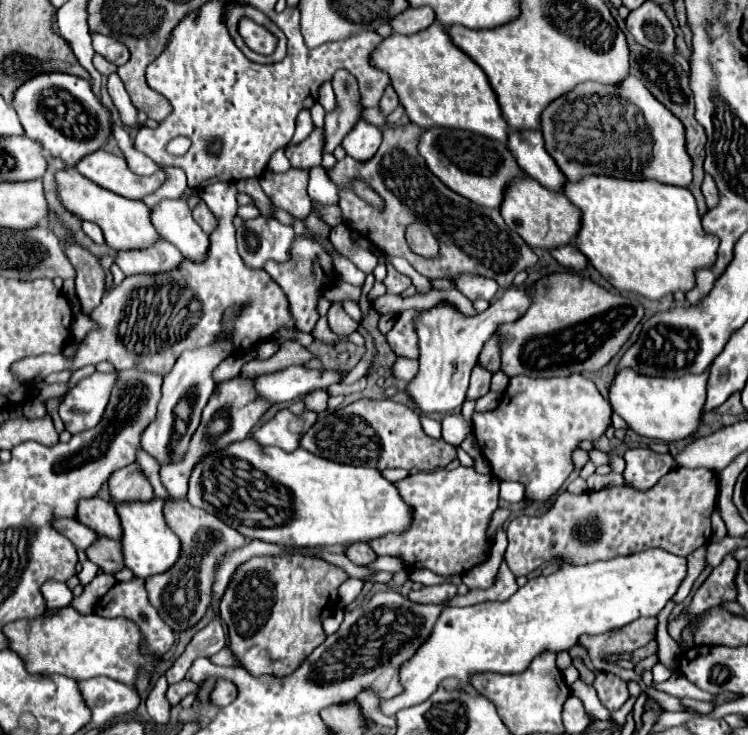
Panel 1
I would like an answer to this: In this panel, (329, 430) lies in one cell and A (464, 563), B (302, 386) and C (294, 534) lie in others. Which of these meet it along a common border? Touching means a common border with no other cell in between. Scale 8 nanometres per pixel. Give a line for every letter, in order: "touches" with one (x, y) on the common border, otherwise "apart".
A: touches (428, 470)
B: apart
C: touches (339, 462)

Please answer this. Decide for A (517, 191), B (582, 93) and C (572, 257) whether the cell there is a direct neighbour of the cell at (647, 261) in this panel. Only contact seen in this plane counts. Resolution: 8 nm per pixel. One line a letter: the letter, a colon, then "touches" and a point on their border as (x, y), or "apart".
A: touches (579, 210)
B: touches (628, 179)
C: touches (582, 252)

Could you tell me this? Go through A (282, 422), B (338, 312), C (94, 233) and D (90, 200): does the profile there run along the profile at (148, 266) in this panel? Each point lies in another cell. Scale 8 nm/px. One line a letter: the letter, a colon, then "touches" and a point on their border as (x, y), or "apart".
A: apart
B: apart
C: apart
D: touches (139, 249)

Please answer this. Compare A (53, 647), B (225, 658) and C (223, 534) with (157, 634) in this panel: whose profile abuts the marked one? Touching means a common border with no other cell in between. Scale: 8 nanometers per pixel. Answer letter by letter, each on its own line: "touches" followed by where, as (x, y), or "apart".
A: touches (136, 627)
B: apart
C: touches (157, 610)

